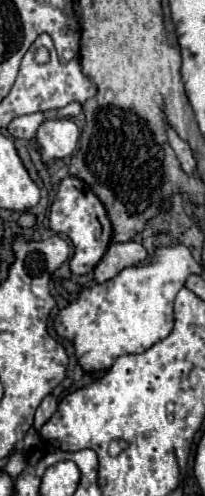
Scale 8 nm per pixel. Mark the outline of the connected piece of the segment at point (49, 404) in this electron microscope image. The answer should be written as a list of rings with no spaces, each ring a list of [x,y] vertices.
[[[48,395],[42,403],[40,403],[40,407],[38,407],[38,411],[36,411],[36,421],[34,421],[34,429],[36,429],[36,433],[38,433],[38,437],[40,437],[40,441],[42,441],[42,425],[54,415],[54,409],[58,407],[58,403],[56,403],[56,399],[52,397],[52,395]]]

